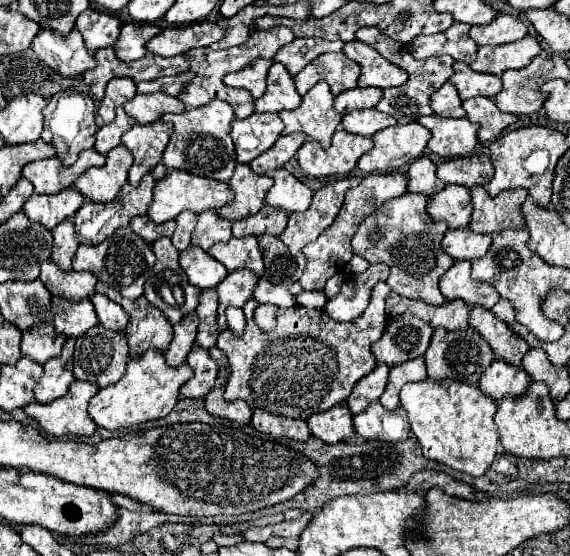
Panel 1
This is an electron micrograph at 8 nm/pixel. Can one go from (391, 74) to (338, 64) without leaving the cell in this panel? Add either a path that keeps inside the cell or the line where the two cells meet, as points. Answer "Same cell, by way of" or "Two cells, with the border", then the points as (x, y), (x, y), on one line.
Two cells, with the border (342, 50), (346, 57), (353, 59), (361, 67), (361, 73), (358, 79), (359, 86)

